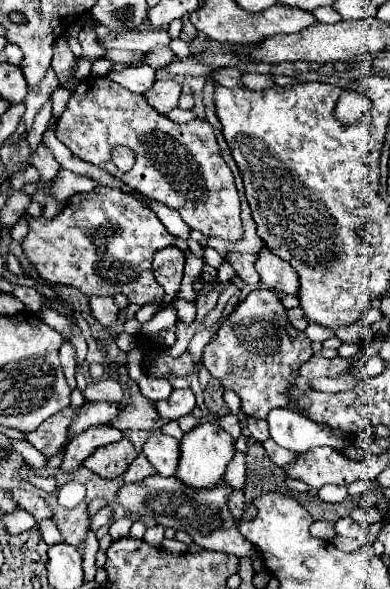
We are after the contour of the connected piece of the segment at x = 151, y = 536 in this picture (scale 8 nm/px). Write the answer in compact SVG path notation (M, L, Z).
M155 525L155 527L149 527L147 531L145 531L145 537L143 537L147 543L151 543L151 545L161 545L161 541L165 539L165 527L161 527L161 525Z

